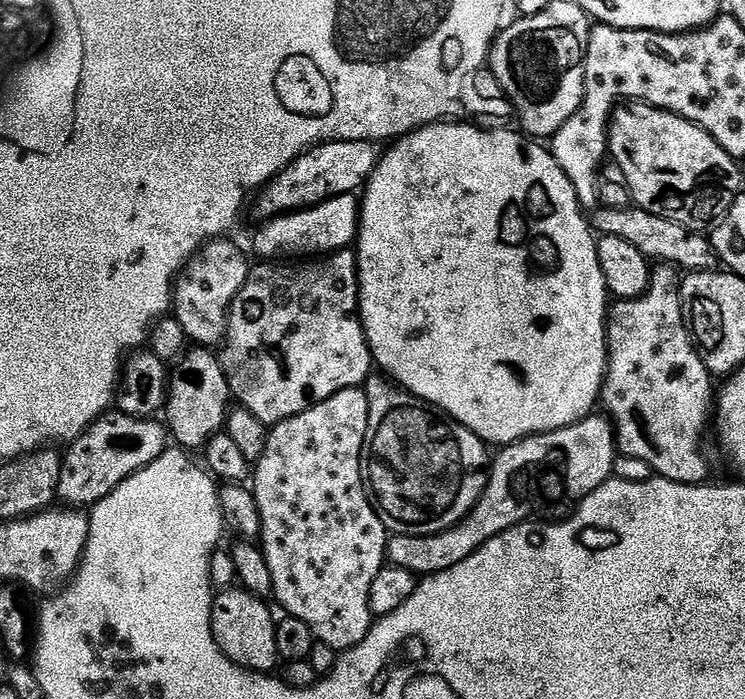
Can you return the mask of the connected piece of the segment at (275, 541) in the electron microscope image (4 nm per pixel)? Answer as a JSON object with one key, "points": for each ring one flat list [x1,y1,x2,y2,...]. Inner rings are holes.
{"points":[[347,388,338,394,334,394,329,400,324,400,316,404,313,408,308,408,302,414,283,420,281,424,275,425,269,431,268,445,262,458,257,461,254,468,254,475,250,480,252,495,255,496,258,514,261,518,262,551,264,561,270,570,272,579,272,591,274,600,277,600,285,608,287,615,294,620,306,622,310,630,316,635,317,641,321,645,333,648,336,654,344,654,353,648,359,647,368,637,368,632,372,629,374,617,370,606,370,588,374,586,374,580,378,574,386,567,386,557,388,555,388,541,390,533,385,528,383,522,378,518,375,507,370,503,369,493,366,491,366,468,362,461,366,456,366,445,368,443,368,394,360,388]]}

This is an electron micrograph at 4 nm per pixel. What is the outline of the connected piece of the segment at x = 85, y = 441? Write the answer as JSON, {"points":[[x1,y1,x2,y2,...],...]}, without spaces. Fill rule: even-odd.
{"points":[[123,414,115,415,97,420,83,436,71,443,69,448,72,449,69,450,68,457,66,455,63,457,60,466,60,481,58,482,59,499,65,500,68,503,65,505,69,509,92,510,96,508,100,500,111,495,120,484,126,482,135,472,140,472,146,466,154,463,169,447,170,440,166,435,163,423,160,425,154,424,156,422,153,419,139,419]]}

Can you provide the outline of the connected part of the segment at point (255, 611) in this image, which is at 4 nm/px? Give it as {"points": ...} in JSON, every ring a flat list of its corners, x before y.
{"points":[[243,590,219,593,212,606,212,633,226,658,250,672,268,674,280,660,280,647,276,641,277,621,272,620,272,612,264,604,261,597]]}

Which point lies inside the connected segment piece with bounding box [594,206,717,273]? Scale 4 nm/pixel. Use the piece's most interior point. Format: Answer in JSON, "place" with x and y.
{"place":[656,238]}

